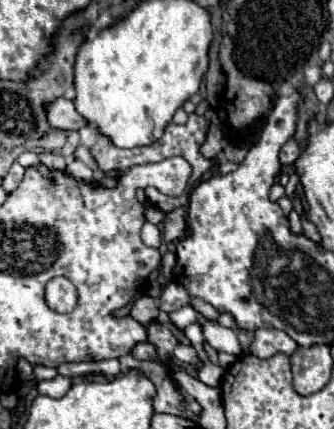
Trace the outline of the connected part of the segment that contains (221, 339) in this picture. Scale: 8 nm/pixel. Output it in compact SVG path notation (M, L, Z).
M204 324L204 338L216 352L228 352L234 356L240 356L244 350L238 342L238 334L232 328L224 328L218 324Z

